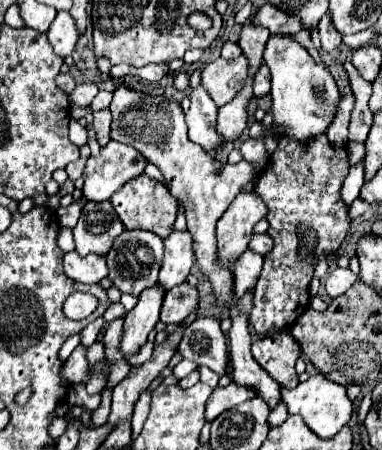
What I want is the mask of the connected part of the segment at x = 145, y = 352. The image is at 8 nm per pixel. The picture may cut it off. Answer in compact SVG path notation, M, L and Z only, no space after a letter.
M148 341L135 355L128 356L127 362L132 366L139 366L146 361L149 361L151 359L154 346L153 342Z

